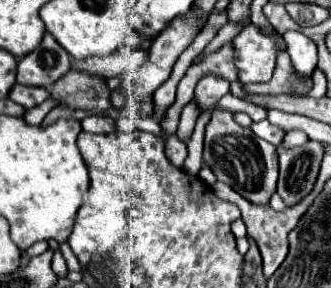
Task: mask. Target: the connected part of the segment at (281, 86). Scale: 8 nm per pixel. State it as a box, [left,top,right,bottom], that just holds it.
[246,52,313,97]

